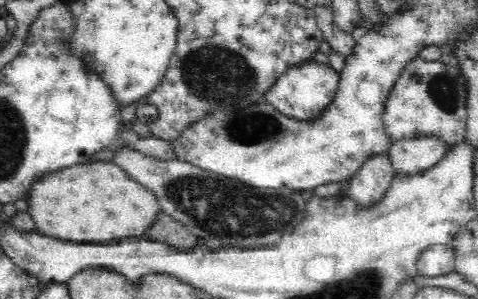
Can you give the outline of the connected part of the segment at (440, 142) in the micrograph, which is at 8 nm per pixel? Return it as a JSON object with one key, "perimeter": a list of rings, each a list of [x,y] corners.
{"perimeter":[[[421,135],[392,142],[386,154],[395,172],[417,174],[445,159],[452,147],[448,141],[435,135]]]}

